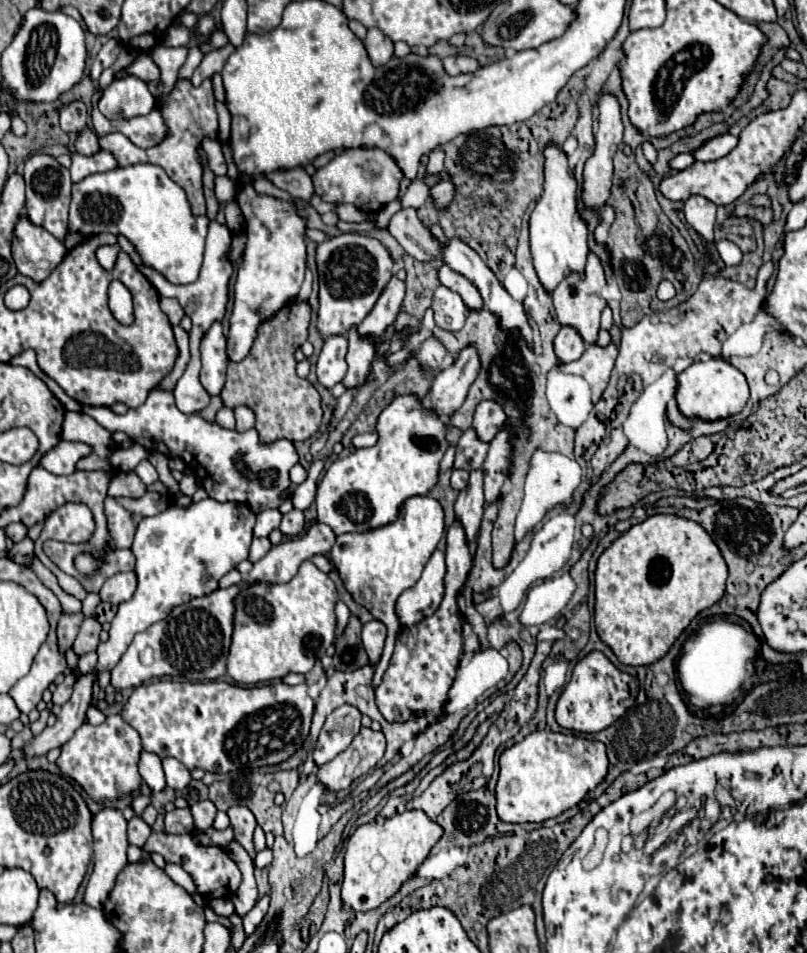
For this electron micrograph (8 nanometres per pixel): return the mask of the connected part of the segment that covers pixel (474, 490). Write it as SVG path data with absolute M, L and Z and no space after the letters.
M482 470L470 472L470 482L458 494L456 504L454 504L456 520L462 524L462 528L466 532L468 544L472 544L476 540L478 528L480 528L480 520L482 520L482 512L484 512L484 492L482 492L482 484L484 484Z

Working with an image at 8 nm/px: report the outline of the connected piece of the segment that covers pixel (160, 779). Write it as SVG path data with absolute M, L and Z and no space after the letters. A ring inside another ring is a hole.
M144 750L142 758L140 758L140 764L138 764L138 770L140 770L144 782L152 788L152 792L162 792L166 788L162 762L156 754L150 754L150 752Z

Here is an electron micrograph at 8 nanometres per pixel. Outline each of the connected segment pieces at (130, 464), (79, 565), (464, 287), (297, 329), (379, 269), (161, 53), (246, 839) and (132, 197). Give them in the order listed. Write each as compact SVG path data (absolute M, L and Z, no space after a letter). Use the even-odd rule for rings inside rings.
M134 446L134 448L130 448L130 450L122 450L122 448L118 448L118 450L114 450L112 454L110 454L110 466L116 470L118 468L118 472L130 472L130 470L134 470L134 466L140 462L140 460L144 460L144 458L148 458L148 450L144 448L144 446Z
M86 553L78 554L74 558L74 564L76 564L76 570L80 574L84 574L84 576L90 576L90 574L94 574L100 568L100 560L95 560Z
M442 264L442 268L438 270L438 278L440 278L440 282L446 288L450 288L452 292L456 292L456 294L462 296L462 300L464 300L464 304L466 304L468 310L482 310L484 308L482 296L478 294L476 286L470 280L462 278L462 274L458 274L458 272L450 270L446 264Z
M292 302L284 306L272 320L262 322L258 328L258 336L250 354L242 362L228 364L226 386L220 394L220 400L228 408L236 408L240 404L248 404L256 412L256 430L260 434L262 444L270 444L276 440L308 440L320 428L322 408L320 394L316 388L296 376L296 360L294 352L308 338L310 324L310 306L308 302L298 304Z
M338 234L316 246L318 266L318 332L328 336L346 336L352 326L358 326L378 302L382 290L392 278L394 260L388 250L370 236Z
M156 46L154 52L152 52L152 60L158 64L160 68L160 80L164 84L164 90L162 94L168 94L172 88L174 88L174 82L178 80L178 70L180 66L184 64L186 60L186 54L188 54L188 48L166 48L166 46Z
M234 806L228 810L228 816L230 816L232 828L234 828L234 840L254 858L256 852L252 846L252 834L258 826L254 814L246 806Z
M136 164L126 168L114 168L102 174L92 174L72 184L68 232L82 232L82 236L92 236L100 232L122 234L132 242L144 266L158 270L162 276L166 276L174 284L190 284L198 278L198 272L202 266L208 218L206 216L194 218L190 204L186 202L186 192L178 188L174 182L168 182L168 178L160 174L162 170L156 164Z

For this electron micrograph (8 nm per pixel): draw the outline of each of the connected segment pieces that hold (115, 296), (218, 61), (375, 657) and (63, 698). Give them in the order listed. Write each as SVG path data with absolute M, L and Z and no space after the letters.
M112 280L108 298L110 298L110 310L112 310L114 318L118 318L118 322L122 322L122 324L130 324L134 320L132 318L132 296L126 290L126 286L118 280Z
M226 44L226 46L218 48L218 50L208 52L208 54L204 56L204 60L200 62L200 66L194 70L194 76L190 78L190 80L194 82L194 86L202 84L202 80L212 78L212 74L220 72L220 70L224 68L224 64L226 64L226 58L228 58L232 52L234 52L234 46L232 46L232 44Z
M372 620L372 622L364 624L362 642L364 642L364 648L368 652L372 666L376 666L380 662L380 656L384 650L384 640L386 640L386 626L382 626L382 622Z
M68 674L68 676L64 678L64 682L62 682L60 686L56 686L56 690L54 690L54 694L52 694L52 702L58 704L58 706L62 706L64 702L68 702L70 696L72 696L74 684L76 684L76 676L74 676L74 674Z

